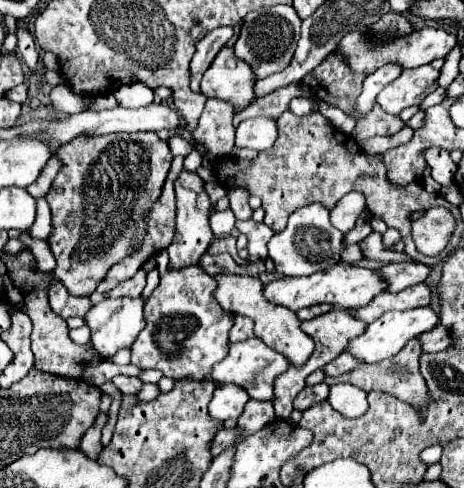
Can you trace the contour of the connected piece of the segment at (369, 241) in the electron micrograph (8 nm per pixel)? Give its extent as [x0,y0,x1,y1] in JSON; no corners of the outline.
[360,232,410,264]

